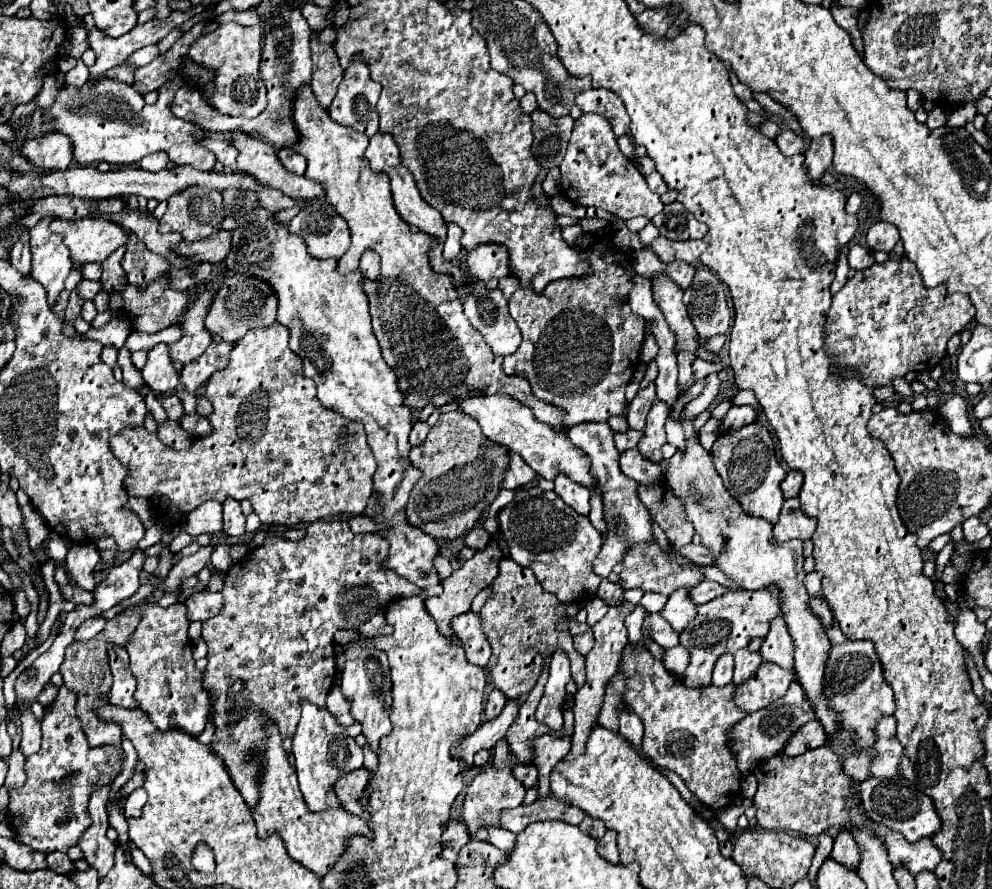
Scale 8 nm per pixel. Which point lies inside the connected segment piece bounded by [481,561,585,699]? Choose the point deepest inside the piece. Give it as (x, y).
(520, 619)

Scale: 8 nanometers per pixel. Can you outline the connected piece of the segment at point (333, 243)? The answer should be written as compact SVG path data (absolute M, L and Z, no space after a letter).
M329 203L299 211L287 225L291 235L305 239L307 251L317 259L339 259L349 245L349 229Z

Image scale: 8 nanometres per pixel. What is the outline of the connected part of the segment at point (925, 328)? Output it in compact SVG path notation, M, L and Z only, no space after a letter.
M905 257L899 261L889 259L887 263L875 263L845 283L845 287L833 295L831 309L825 323L825 351L831 357L831 373L837 377L859 377L869 387L887 387L893 379L905 377L907 373L931 371L947 355L945 345L951 335L959 333L975 317L975 307L967 295L947 295L943 285L933 289L923 285L915 265Z

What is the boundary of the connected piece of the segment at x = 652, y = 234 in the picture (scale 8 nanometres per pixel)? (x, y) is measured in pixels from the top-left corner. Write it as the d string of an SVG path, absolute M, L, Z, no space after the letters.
M645 225L641 231L639 231L639 241L641 241L641 247L643 249L647 249L647 247L651 247L651 243L653 243L653 239L657 239L659 237L659 233L657 233L657 229L653 227L653 225Z

